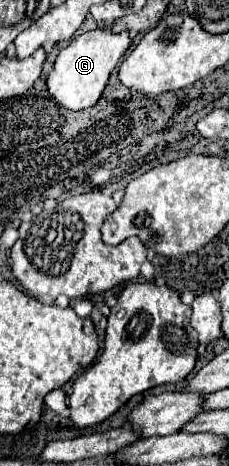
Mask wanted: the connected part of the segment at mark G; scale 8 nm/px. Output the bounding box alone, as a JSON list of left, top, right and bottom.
[46,30,130,110]

